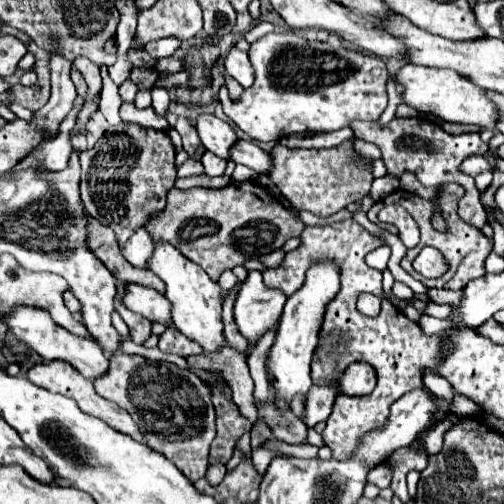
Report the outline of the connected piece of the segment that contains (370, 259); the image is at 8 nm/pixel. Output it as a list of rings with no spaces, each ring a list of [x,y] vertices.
[[[378,247],[378,249],[374,249],[372,253],[368,253],[366,255],[366,263],[370,265],[370,267],[374,267],[374,269],[378,269],[378,271],[384,271],[386,269],[386,263],[388,263],[388,259],[390,259],[390,249],[388,247]]]

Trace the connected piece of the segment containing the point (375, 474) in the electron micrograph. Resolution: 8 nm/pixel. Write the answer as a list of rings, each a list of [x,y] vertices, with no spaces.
[[[386,465],[384,467],[376,467],[376,469],[372,469],[368,473],[368,483],[370,485],[376,485],[380,489],[388,487],[390,485],[390,479],[392,479],[392,473],[390,473],[390,469]]]

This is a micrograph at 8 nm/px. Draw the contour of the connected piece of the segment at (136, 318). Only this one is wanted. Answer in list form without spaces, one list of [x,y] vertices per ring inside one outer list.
[[[116,295],[116,299],[114,299],[114,305],[116,305],[116,311],[120,313],[120,317],[122,317],[122,319],[126,321],[126,325],[130,327],[130,337],[132,337],[132,341],[138,343],[138,345],[142,345],[142,343],[146,341],[146,337],[150,337],[150,327],[152,327],[152,323],[150,323],[146,317],[128,311],[128,309],[118,301],[118,295]]]

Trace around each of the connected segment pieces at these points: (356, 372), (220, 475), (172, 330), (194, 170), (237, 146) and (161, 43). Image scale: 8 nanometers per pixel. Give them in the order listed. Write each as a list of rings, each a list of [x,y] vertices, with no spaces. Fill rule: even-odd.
[[[352,363],[340,377],[338,391],[346,395],[368,395],[377,382],[376,371],[368,363]]]
[[[216,463],[216,465],[210,465],[208,467],[208,473],[206,473],[206,479],[210,485],[218,485],[226,475],[226,467],[222,463]]]
[[[168,327],[162,335],[160,335],[160,343],[158,343],[160,351],[164,353],[176,353],[180,357],[188,357],[188,355],[200,355],[202,347],[196,341],[190,341],[186,335],[178,333],[176,327]]]
[[[188,157],[178,169],[178,177],[190,177],[190,175],[202,175],[202,173],[204,173],[204,165],[200,159],[194,159],[194,157]]]
[[[242,139],[234,143],[234,149],[230,149],[230,159],[234,163],[242,163],[242,165],[254,169],[256,173],[268,173],[272,167],[268,153],[264,149],[260,149],[252,141],[242,141]]]
[[[166,37],[166,39],[158,39],[148,43],[144,49],[154,57],[154,59],[162,59],[162,57],[170,57],[176,49],[180,47],[180,41],[174,37]]]

